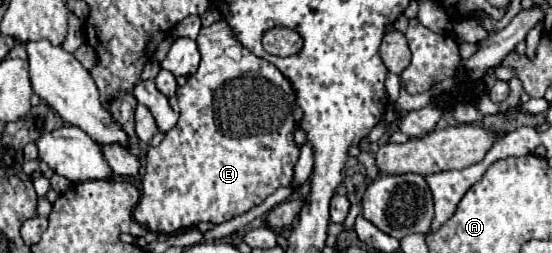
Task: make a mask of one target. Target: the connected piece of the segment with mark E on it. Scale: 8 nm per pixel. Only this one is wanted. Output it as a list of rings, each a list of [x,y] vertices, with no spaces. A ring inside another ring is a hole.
[[[215,21],[213,25],[203,27],[195,41],[201,53],[199,69],[195,75],[187,77],[187,83],[183,87],[177,89],[177,99],[181,107],[177,125],[169,133],[165,133],[159,147],[147,149],[143,195],[137,203],[137,209],[133,211],[133,217],[141,225],[145,225],[149,231],[165,235],[185,231],[199,221],[209,221],[217,225],[249,211],[255,205],[261,205],[265,197],[291,183],[293,167],[299,159],[299,147],[293,141],[295,91],[291,83],[283,77],[283,73],[273,63],[245,49],[231,35],[231,29],[229,25],[225,25],[225,21]],[[237,103],[245,109],[245,115],[241,113],[241,119],[247,119],[247,131],[243,135],[231,137],[229,127],[233,117],[229,117],[229,111]]]

